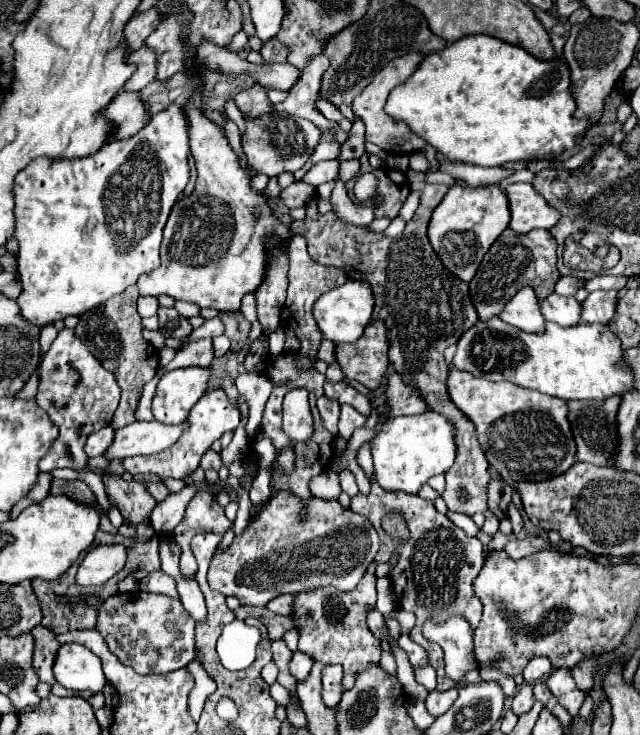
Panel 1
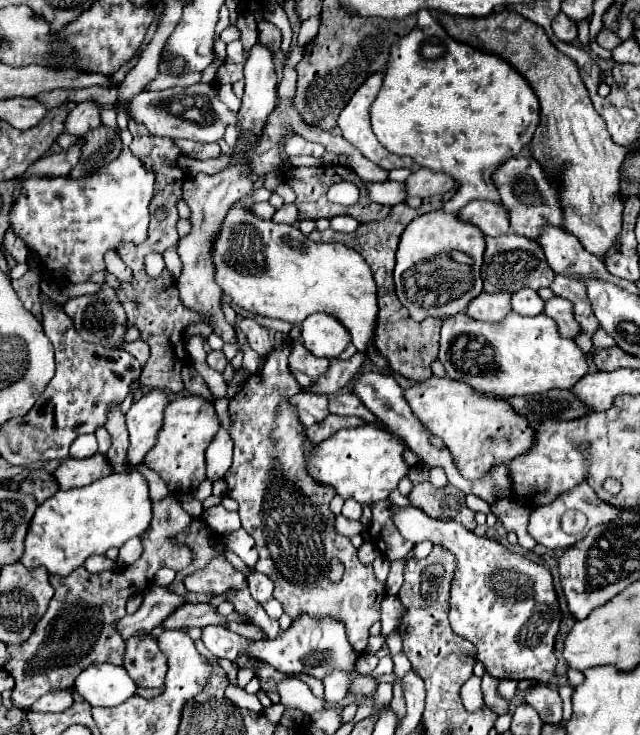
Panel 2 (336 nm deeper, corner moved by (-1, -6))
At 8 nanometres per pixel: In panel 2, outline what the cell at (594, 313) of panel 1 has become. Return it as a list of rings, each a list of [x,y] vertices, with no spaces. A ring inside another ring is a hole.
[[[552,297],[544,303],[544,313],[556,321],[560,337],[574,339],[580,333],[580,325],[574,321],[572,315],[572,303],[562,297]]]

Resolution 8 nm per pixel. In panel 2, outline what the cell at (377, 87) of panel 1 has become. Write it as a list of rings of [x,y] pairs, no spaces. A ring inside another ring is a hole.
[[[374,73],[372,77],[368,77],[368,81],[360,85],[360,89],[352,95],[348,105],[342,109],[338,117],[338,127],[346,141],[358,147],[364,157],[378,163],[382,169],[390,171],[396,167],[412,167],[414,161],[410,157],[398,157],[388,149],[384,149],[380,141],[376,141],[376,135],[370,129],[368,107],[376,99],[380,85],[382,85],[382,73]]]

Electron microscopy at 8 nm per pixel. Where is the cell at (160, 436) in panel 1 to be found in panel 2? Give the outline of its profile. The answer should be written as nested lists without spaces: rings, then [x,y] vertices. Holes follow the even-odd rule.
[[[92,455],[88,459],[66,459],[54,471],[52,479],[56,481],[60,491],[68,491],[72,487],[84,487],[94,483],[100,477],[110,475],[112,469],[108,465],[106,455]]]

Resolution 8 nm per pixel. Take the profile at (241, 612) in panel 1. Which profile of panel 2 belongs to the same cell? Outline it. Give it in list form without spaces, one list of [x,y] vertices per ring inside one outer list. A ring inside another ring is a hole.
[[[184,603],[180,605],[164,623],[164,629],[182,629],[182,627],[204,627],[204,625],[226,625],[226,619],[216,613],[208,603]]]

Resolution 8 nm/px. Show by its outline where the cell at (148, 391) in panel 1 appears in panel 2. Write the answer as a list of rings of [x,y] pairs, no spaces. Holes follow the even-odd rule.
[[[138,465],[136,469],[138,469],[138,471],[144,475],[144,479],[148,481],[148,485],[150,485],[150,497],[152,497],[154,501],[160,501],[160,499],[164,499],[164,497],[170,495],[168,485],[164,485],[164,481],[162,481],[152,469],[148,469],[146,465]]]

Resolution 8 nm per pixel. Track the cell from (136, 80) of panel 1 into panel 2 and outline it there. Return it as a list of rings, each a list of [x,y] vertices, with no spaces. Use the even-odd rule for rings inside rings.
[[[92,99],[78,103],[76,109],[68,113],[64,125],[66,125],[66,133],[70,133],[74,137],[84,137],[84,133],[88,133],[90,129],[100,127],[98,105]]]

